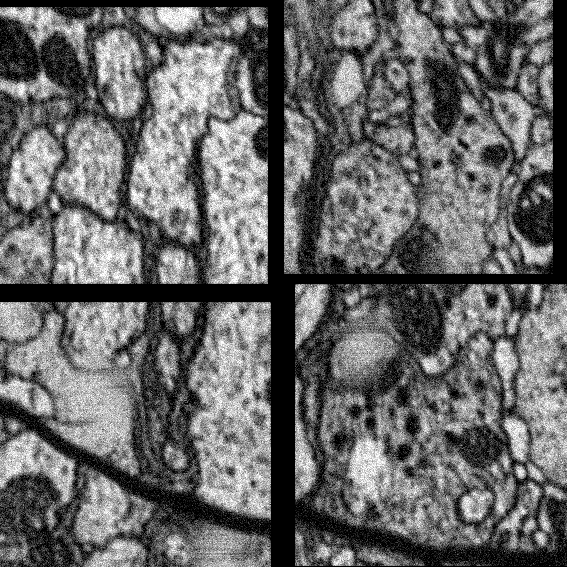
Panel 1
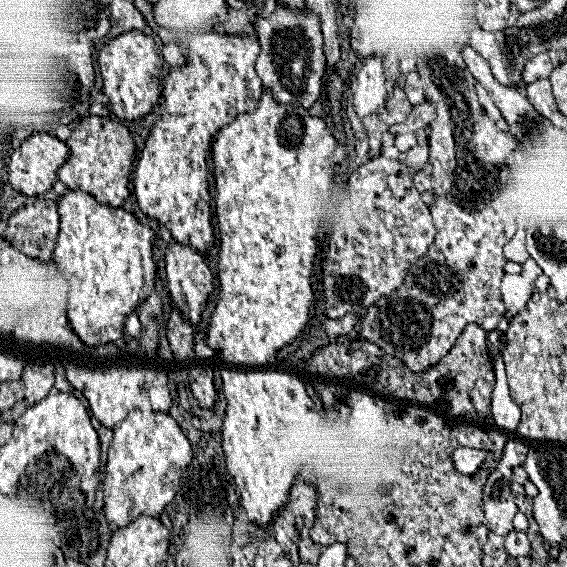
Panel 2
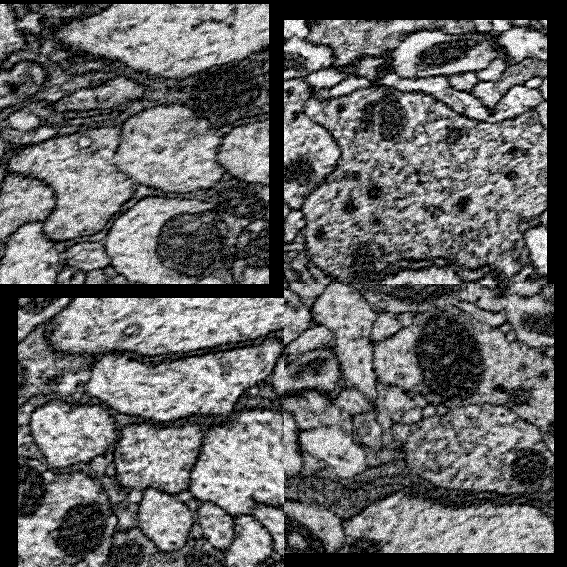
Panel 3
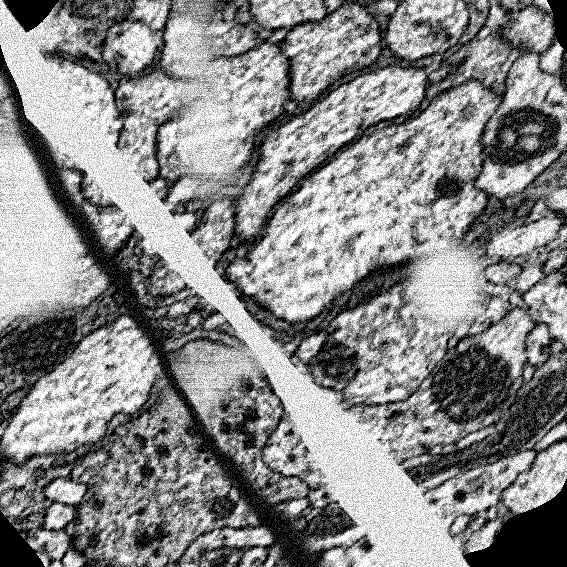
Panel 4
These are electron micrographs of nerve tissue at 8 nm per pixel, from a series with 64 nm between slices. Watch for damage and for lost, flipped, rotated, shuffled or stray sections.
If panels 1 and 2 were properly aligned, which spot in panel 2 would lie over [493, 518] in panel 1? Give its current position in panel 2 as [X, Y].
[486, 473]

